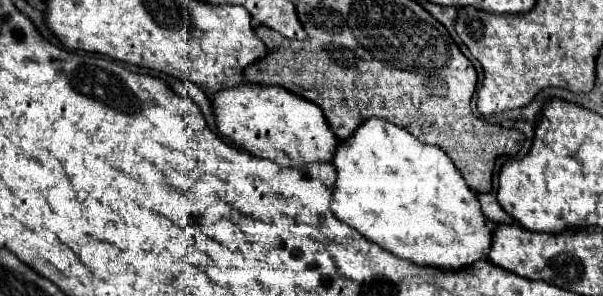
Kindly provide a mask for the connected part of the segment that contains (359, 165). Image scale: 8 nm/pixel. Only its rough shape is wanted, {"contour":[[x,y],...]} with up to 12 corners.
{"contour":[[369,117],[331,213],[407,261],[487,259],[493,225],[443,149]]}

